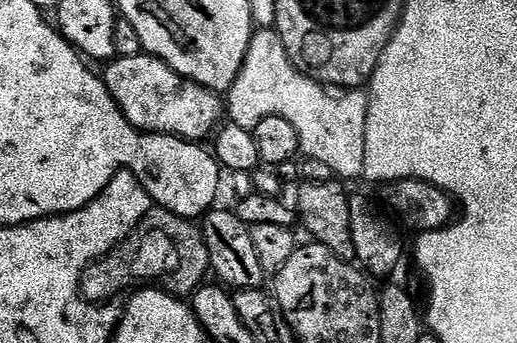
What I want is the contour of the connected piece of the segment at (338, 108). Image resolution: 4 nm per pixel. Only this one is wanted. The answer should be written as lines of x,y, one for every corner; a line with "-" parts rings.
257,29
247,49
247,57
227,92
227,119
252,132
263,117
284,117
291,121
295,133
299,133
302,156
322,163
338,175
334,175
338,180
360,180
365,174
369,96
361,89
346,90
342,99
337,95
340,94
330,93
302,68
295,66
276,30

